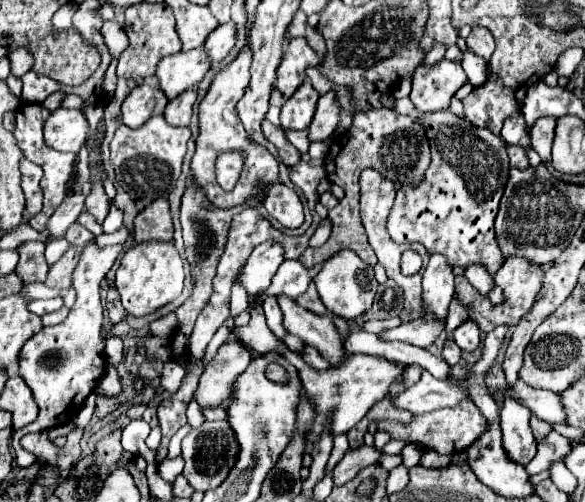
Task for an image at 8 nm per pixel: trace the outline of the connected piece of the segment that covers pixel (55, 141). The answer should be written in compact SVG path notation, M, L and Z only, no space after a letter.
M56 108L50 112L44 124L44 140L46 146L58 152L74 152L78 154L88 132L88 122L80 110Z

